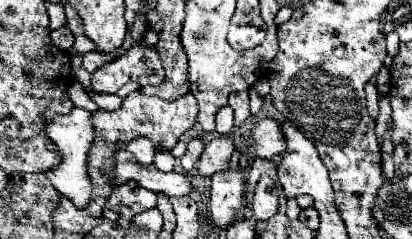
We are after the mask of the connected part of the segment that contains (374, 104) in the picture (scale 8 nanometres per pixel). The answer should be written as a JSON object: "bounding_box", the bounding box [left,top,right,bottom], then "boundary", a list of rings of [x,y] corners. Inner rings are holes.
{"bounding_box":[365,82,379,118],"boundary":[[[369,82],[369,84],[365,86],[365,92],[367,92],[367,110],[369,110],[369,114],[371,114],[373,118],[377,118],[377,116],[379,116],[379,96],[377,96],[375,84]]]}

